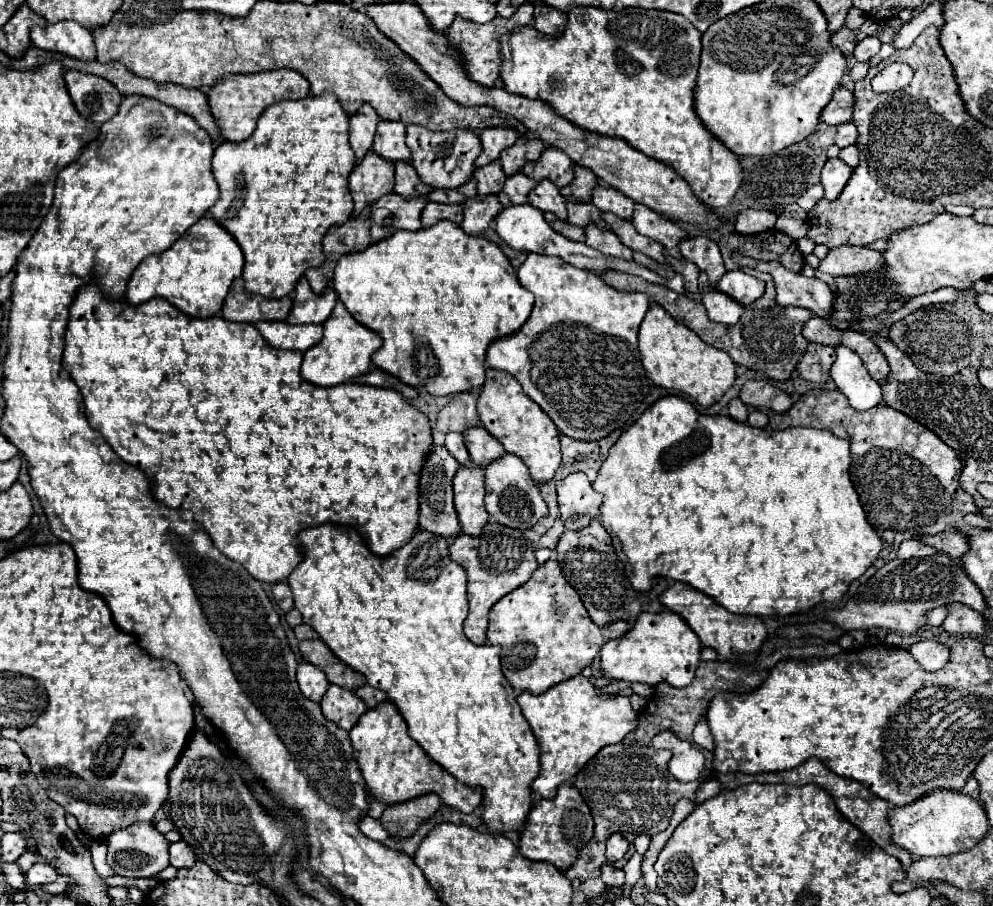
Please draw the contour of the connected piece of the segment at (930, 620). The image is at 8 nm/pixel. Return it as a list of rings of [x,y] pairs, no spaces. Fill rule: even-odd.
[[[942,606],[942,608],[934,608],[934,610],[928,610],[928,612],[924,614],[926,624],[940,628],[940,626],[942,626],[942,620],[944,620],[944,612],[946,612],[944,606]]]

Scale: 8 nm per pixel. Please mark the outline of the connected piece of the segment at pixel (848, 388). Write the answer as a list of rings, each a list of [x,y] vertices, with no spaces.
[[[836,346],[836,360],[830,368],[830,378],[836,382],[838,390],[848,398],[850,406],[856,410],[870,410],[882,402],[882,390],[876,380],[868,376],[860,356],[850,348]]]

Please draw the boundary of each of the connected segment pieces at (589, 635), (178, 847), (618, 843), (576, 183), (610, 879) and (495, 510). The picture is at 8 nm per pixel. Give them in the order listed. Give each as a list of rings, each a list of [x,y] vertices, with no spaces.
[[[548,560],[538,566],[526,584],[492,606],[486,638],[490,644],[502,646],[502,672],[512,688],[516,692],[530,690],[532,694],[542,694],[554,684],[580,674],[592,664],[608,640],[624,636],[628,628],[630,624],[626,620],[598,628],[584,610],[580,596],[564,578],[558,562]]]
[[[180,840],[170,846],[170,864],[176,868],[188,868],[188,864],[196,864],[196,854],[188,848],[188,842]]]
[[[618,832],[618,834],[612,834],[608,838],[608,848],[606,848],[606,860],[612,864],[616,860],[620,860],[624,854],[628,852],[628,840]]]
[[[574,166],[574,180],[572,184],[568,184],[568,188],[560,188],[560,194],[566,198],[576,198],[582,202],[590,202],[590,192],[592,188],[598,184],[596,174],[590,168],[584,166]]]
[[[604,864],[600,868],[600,878],[604,880],[606,886],[616,886],[616,884],[622,884],[624,882],[624,870],[618,870],[614,866],[608,866]]]
[[[506,452],[500,460],[492,460],[492,464],[488,464],[488,468],[484,468],[484,482],[486,482],[484,502],[486,502],[486,510],[492,516],[492,520],[506,524],[510,528],[528,530],[542,516],[548,514],[548,506],[542,500],[538,486],[528,476],[528,468],[518,456],[512,456]]]

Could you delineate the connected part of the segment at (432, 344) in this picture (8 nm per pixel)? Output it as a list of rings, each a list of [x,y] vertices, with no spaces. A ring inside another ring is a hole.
[[[442,220],[440,224],[434,224],[432,228],[420,228],[420,232],[396,232],[392,234],[392,238],[382,240],[380,244],[370,244],[364,252],[348,252],[348,256],[342,256],[336,264],[334,270],[334,290],[338,294],[338,298],[346,304],[346,308],[350,310],[350,314],[364,326],[372,328],[374,332],[378,332],[382,336],[382,346],[380,350],[372,356],[372,362],[398,376],[402,382],[418,388],[418,390],[426,390],[434,396],[446,396],[446,394],[454,394],[454,392],[466,392],[472,388],[480,388],[484,384],[484,372],[486,372],[486,348],[492,340],[512,334],[516,332],[530,316],[532,306],[534,306],[534,296],[532,292],[528,292],[516,278],[516,270],[510,264],[510,260],[504,256],[504,252],[500,250],[498,244],[490,242],[484,236],[468,236],[460,226]]]

